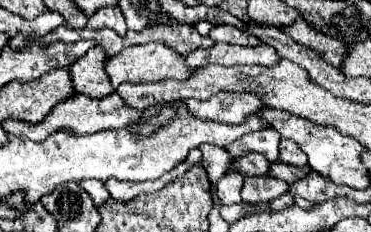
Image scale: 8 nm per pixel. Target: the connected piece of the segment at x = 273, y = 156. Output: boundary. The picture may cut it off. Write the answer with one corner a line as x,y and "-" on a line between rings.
265,128
265,130
241,136
233,144
229,144
225,150
233,158
247,154
247,152
259,152
259,154
267,156
269,162
277,162
279,160
279,140
281,140
281,136
277,134
277,130

